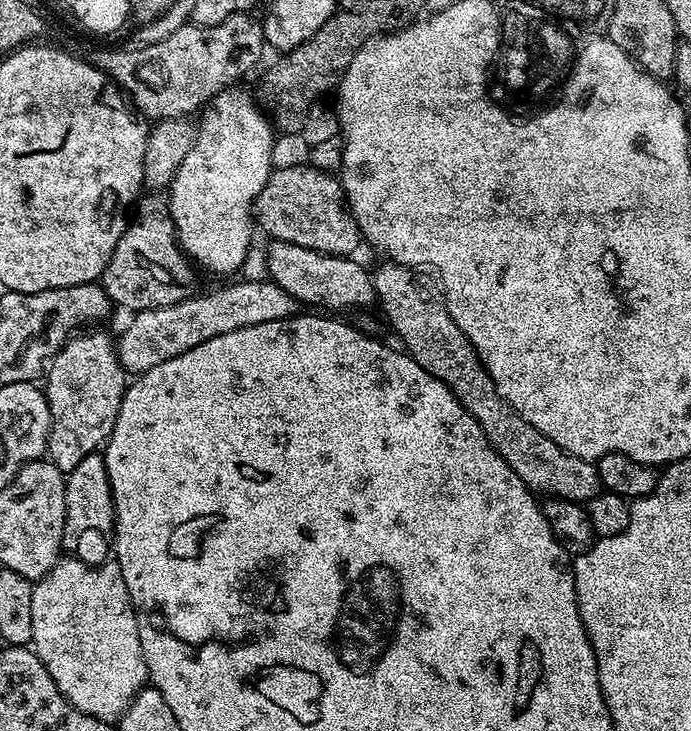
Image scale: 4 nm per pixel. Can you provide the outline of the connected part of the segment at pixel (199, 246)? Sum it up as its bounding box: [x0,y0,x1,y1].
[170,86,274,276]

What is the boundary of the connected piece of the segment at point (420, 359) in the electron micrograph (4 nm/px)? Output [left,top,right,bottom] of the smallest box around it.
[371,263,602,504]

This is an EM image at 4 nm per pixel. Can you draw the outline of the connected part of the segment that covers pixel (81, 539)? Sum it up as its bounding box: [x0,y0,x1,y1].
[63,451,116,564]

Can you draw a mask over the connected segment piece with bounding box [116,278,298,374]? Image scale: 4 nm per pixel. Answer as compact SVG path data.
M271 278L266 280L237 279L237 284L228 284L225 288L216 288L213 292L204 292L201 296L189 295L186 300L179 300L174 306L151 308L145 312L137 312L131 317L128 329L116 340L116 353L125 373L139 374L146 370L154 370L154 366L162 366L162 362L170 362L170 358L178 358L178 354L186 354L186 350L194 350L194 346L202 346L202 342L210 342L210 338L218 338L218 334L230 334L230 330L242 330L246 326L258 326L262 322L278 322L295 316L298 302L282 286L278 286Z

